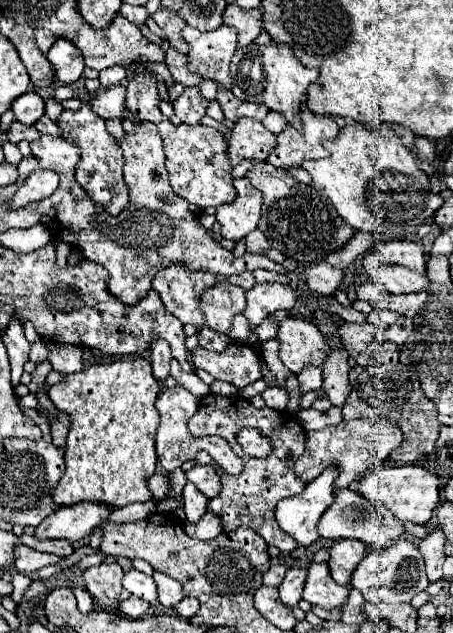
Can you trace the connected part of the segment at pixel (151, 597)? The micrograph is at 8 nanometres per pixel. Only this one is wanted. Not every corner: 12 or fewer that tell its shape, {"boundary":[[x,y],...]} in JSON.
{"boundary":[[131,569],[123,587],[159,609],[157,585],[151,575]]}

